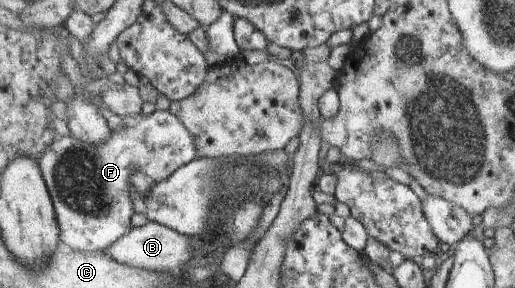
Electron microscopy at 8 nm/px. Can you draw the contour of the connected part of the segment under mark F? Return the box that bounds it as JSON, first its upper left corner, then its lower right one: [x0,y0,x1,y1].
[41,110,198,250]

